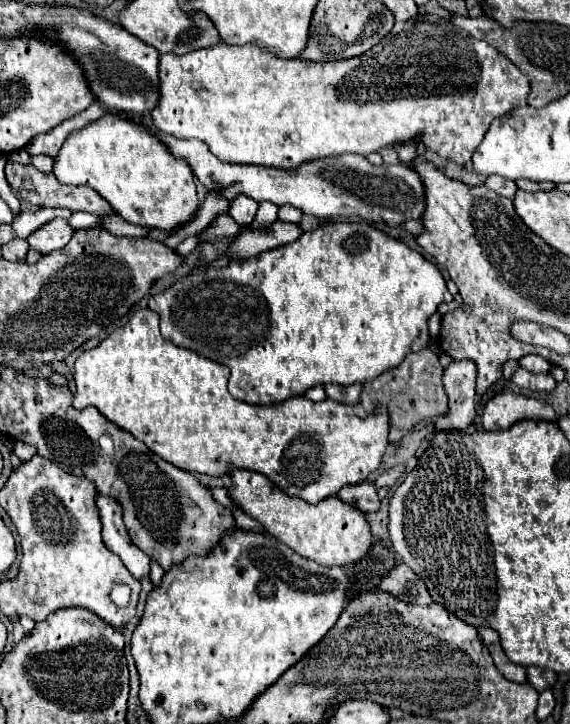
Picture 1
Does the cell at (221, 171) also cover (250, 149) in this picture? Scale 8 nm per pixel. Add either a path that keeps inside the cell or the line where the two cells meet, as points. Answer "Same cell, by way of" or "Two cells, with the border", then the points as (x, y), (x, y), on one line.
Two cells, with the border (199, 139), (205, 142), (209, 150), (212, 150), (213, 154), (216, 154), (217, 158), (220, 158), (223, 162), (254, 163), (257, 166), (285, 168)

